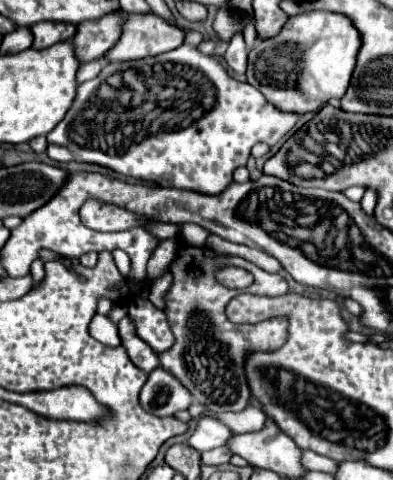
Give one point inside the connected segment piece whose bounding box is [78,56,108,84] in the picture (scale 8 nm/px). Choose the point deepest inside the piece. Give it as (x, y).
(90, 70)

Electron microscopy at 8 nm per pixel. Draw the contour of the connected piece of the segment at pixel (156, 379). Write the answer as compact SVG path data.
M156 368L140 392L140 404L156 416L174 416L178 410L192 406L192 394L174 374Z

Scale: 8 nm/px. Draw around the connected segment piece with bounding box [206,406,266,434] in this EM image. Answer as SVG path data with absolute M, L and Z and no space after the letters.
M246 406L240 412L224 412L224 414L214 414L214 412L206 412L206 416L214 416L214 418L222 418L224 424L228 424L230 430L234 430L234 434L248 434L248 432L256 432L262 430L266 424L266 414L260 408L254 406Z

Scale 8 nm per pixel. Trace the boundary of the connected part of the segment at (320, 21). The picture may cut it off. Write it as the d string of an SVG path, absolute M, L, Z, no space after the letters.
M312 10L304 14L290 16L284 24L284 30L276 34L276 38L268 38L258 42L248 56L248 84L260 88L260 92L274 102L278 108L294 114L306 114L320 110L330 98L342 98L348 90L348 82L352 78L352 70L356 66L356 54L360 50L360 32L352 24L352 20L338 12Z

